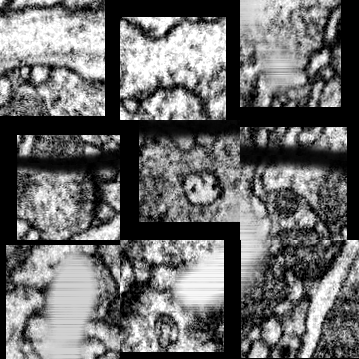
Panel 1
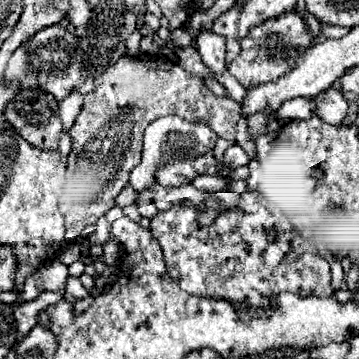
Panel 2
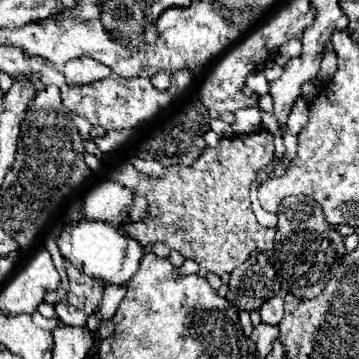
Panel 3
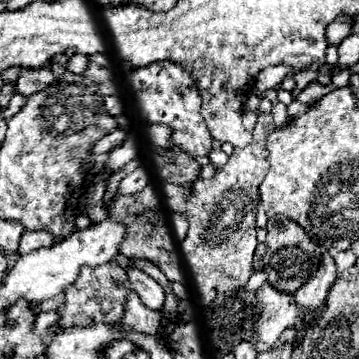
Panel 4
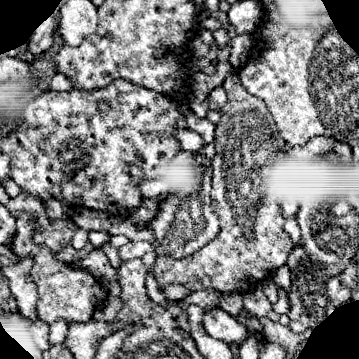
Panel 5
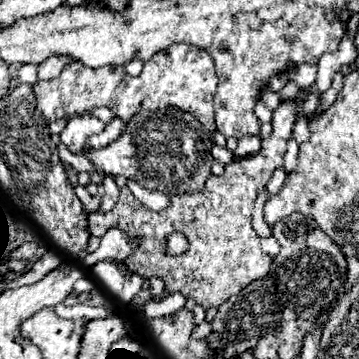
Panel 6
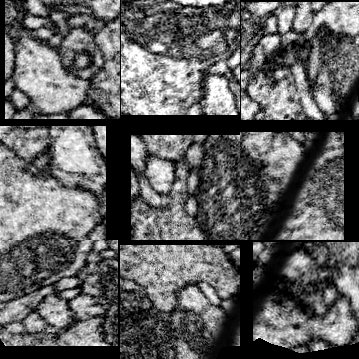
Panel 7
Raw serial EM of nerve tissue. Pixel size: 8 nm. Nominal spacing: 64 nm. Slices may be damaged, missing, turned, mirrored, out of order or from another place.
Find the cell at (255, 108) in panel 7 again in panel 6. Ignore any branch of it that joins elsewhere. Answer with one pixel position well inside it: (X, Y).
(75, 136)

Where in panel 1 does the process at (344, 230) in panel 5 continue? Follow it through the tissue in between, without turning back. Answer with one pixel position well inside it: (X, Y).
(296, 290)

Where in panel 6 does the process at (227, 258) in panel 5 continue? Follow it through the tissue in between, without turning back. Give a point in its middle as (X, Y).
(223, 260)

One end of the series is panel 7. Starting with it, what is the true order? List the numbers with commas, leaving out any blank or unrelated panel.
7, 3, 6, 1, 4, 2, 5

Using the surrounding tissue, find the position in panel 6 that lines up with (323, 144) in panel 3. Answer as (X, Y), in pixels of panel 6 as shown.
(324, 156)

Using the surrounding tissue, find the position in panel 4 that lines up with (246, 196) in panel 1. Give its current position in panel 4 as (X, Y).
(247, 219)

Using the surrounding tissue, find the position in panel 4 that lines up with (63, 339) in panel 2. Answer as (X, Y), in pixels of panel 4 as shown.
(308, 36)

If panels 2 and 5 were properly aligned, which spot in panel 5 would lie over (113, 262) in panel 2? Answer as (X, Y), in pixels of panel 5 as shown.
(204, 61)

